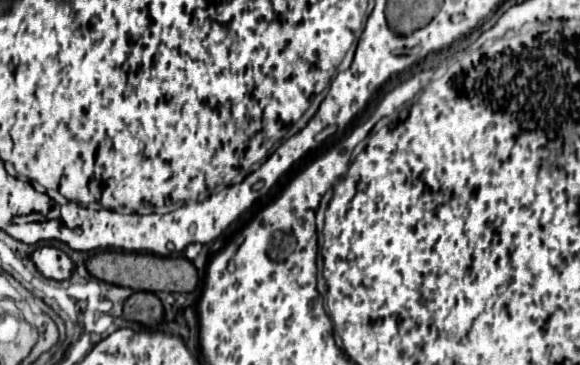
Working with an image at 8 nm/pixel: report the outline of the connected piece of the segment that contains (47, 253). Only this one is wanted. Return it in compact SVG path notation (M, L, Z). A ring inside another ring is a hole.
M44 246L44 248L38 248L34 254L32 254L32 260L38 268L38 272L50 280L68 280L72 270L74 270L74 262L58 248L52 248L52 246Z

